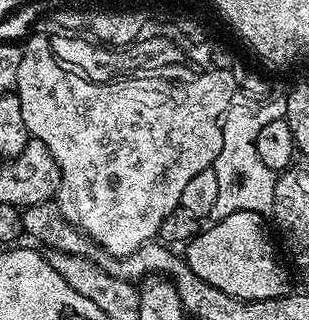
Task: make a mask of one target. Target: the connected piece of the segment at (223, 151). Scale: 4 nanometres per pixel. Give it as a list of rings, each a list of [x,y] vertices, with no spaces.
[[[266,104],[266,108],[234,108],[234,112],[226,112],[222,117],[222,145],[212,165],[220,186],[216,206],[212,206],[210,211],[215,221],[237,212],[273,213],[276,173],[260,162],[260,154],[256,154],[256,134],[260,134],[268,122],[276,122],[283,117],[282,104]]]

